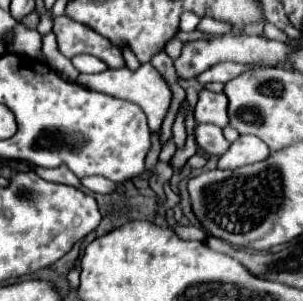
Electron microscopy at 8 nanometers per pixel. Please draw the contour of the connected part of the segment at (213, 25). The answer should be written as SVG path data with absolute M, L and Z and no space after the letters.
M201 18L201 22L199 22L199 26L197 26L199 30L203 30L203 32L207 32L207 34L223 34L223 32L231 32L231 24L229 22L219 22L219 20L215 20L215 18Z

